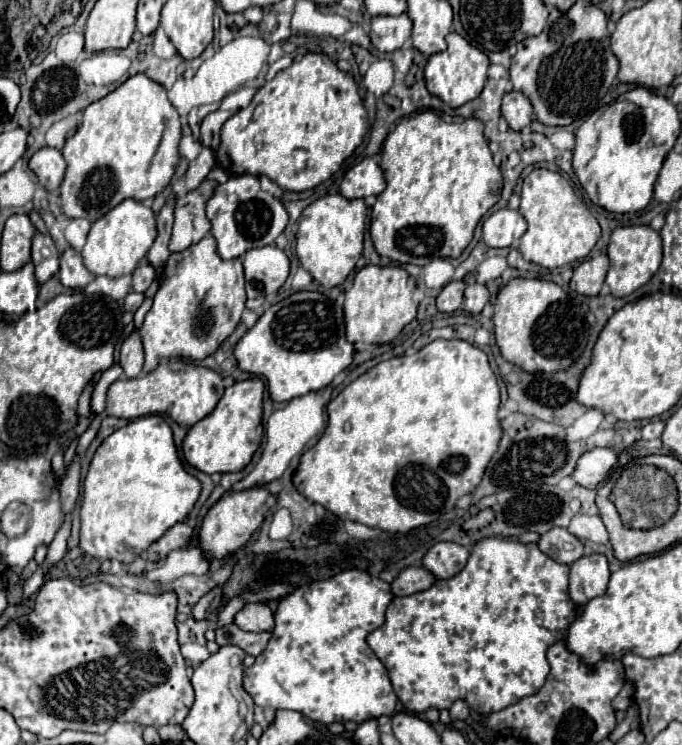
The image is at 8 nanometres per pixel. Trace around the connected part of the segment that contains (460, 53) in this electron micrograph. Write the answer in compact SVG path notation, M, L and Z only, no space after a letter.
M451 32L445 40L447 40L447 50L439 52L439 54L433 54L427 60L425 84L427 84L427 90L431 94L439 96L445 104L449 104L451 108L459 108L465 102L475 100L481 94L481 90L485 86L485 80L487 80L489 58L455 32Z

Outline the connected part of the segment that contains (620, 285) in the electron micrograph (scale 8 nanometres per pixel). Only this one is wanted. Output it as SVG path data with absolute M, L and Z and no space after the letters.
M625 226L625 228L613 230L609 250L607 250L611 268L605 280L611 288L611 296L623 298L635 292L637 288L641 288L643 284L647 284L661 264L661 254L663 254L661 236L651 226Z

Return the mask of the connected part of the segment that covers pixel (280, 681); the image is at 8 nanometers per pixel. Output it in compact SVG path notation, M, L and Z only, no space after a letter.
M345 570L345 572L339 572L337 576L333 576L329 580L317 580L317 582L299 586L291 594L283 596L279 600L277 610L275 610L275 630L271 632L271 640L269 640L267 648L255 658L253 666L245 668L245 674L243 674L243 688L245 688L245 692L249 692L249 696L253 698L253 702L263 710L267 724L273 724L273 718L275 718L277 710L295 710L295 712L301 712L303 716L307 716L309 720L321 722L321 724L331 724L331 722L345 724L349 720L353 720L353 722L365 722L365 720L373 720L373 718L379 718L379 716L391 716L395 712L395 708L397 708L397 696L395 696L395 692L391 688L391 680L389 680L387 668L381 664L381 660L377 656L373 656L371 648L365 642L367 634L373 632L375 628L379 628L385 622L385 610L387 610L387 606L389 606L391 600L393 600L393 594L391 594L389 584L383 582L381 578L371 578L363 570Z

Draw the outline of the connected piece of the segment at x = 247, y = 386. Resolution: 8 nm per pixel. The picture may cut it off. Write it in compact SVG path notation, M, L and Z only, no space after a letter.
M259 378L235 382L231 388L225 388L217 408L207 418L189 428L183 442L185 460L205 474L243 470L263 440L263 390L265 384Z

